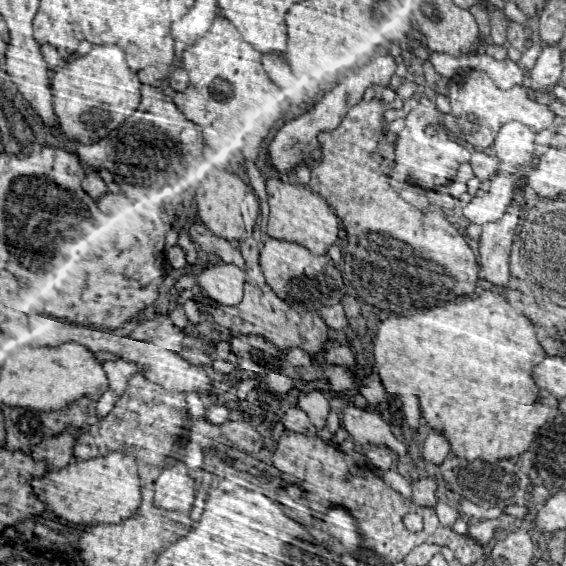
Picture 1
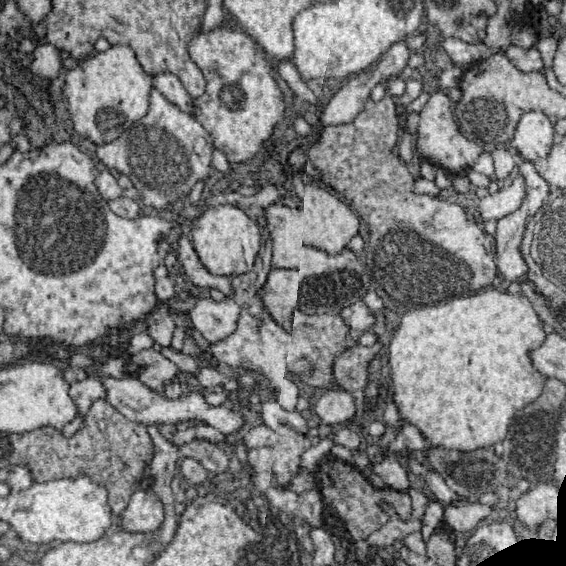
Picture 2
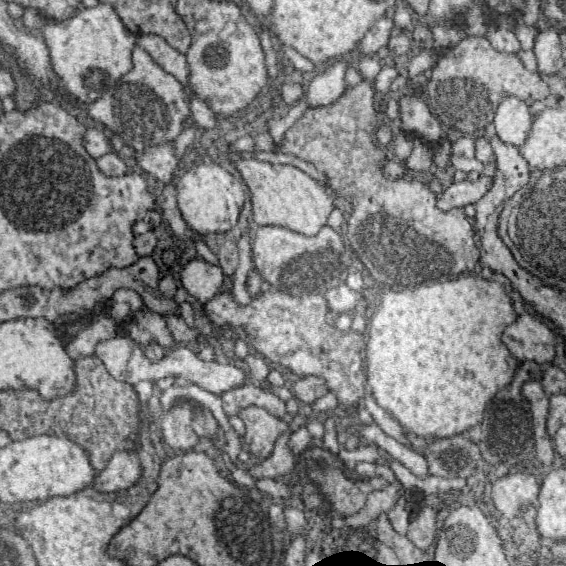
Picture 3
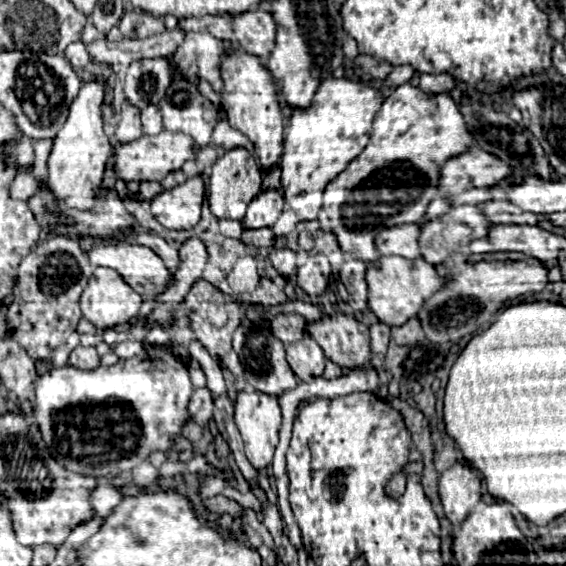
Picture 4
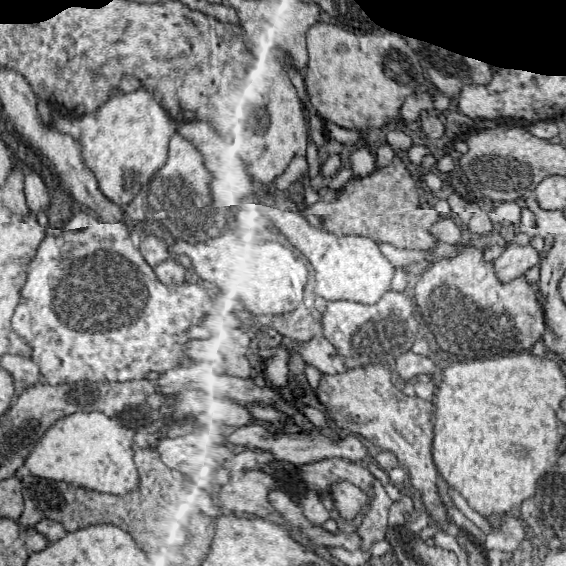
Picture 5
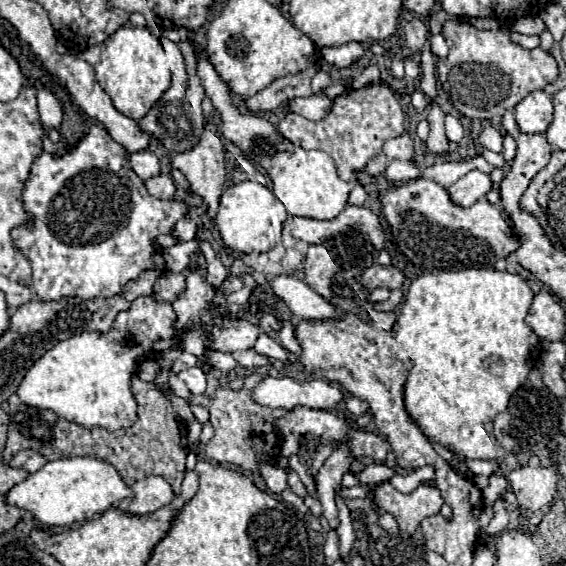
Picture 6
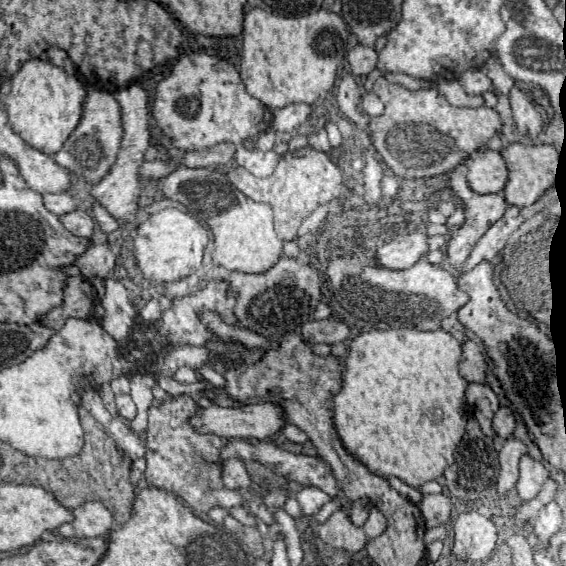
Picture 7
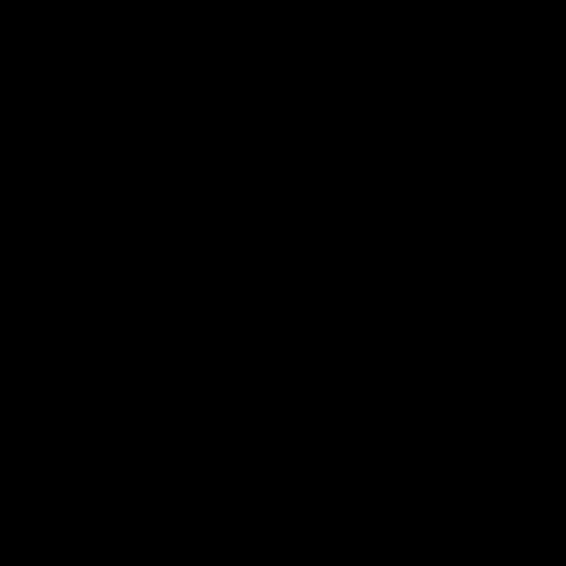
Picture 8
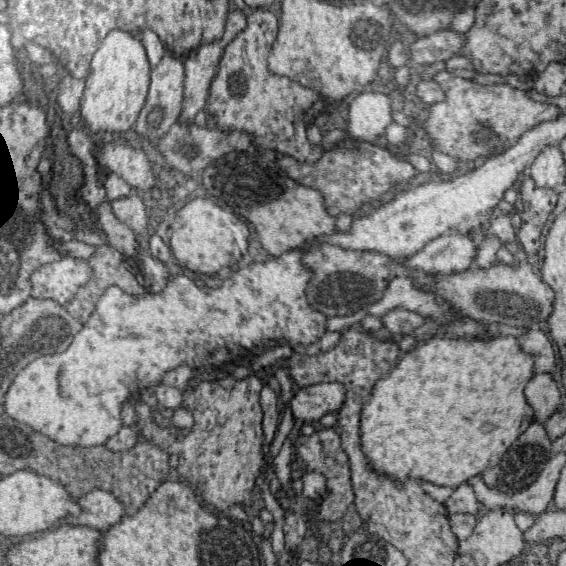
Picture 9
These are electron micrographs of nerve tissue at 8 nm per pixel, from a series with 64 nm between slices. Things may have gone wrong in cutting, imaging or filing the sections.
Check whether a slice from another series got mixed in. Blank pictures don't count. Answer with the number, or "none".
4

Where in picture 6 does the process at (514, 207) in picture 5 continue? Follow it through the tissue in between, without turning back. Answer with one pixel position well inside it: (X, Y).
(493, 141)

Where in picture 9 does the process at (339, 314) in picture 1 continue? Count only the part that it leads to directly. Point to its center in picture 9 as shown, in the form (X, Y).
(400, 322)

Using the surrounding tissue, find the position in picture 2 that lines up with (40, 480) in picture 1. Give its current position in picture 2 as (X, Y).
(7, 499)

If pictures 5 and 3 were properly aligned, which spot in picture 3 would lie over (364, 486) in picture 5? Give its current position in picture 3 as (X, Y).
(280, 415)

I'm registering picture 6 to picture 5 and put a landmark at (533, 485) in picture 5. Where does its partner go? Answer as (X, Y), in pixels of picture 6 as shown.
(506, 397)

